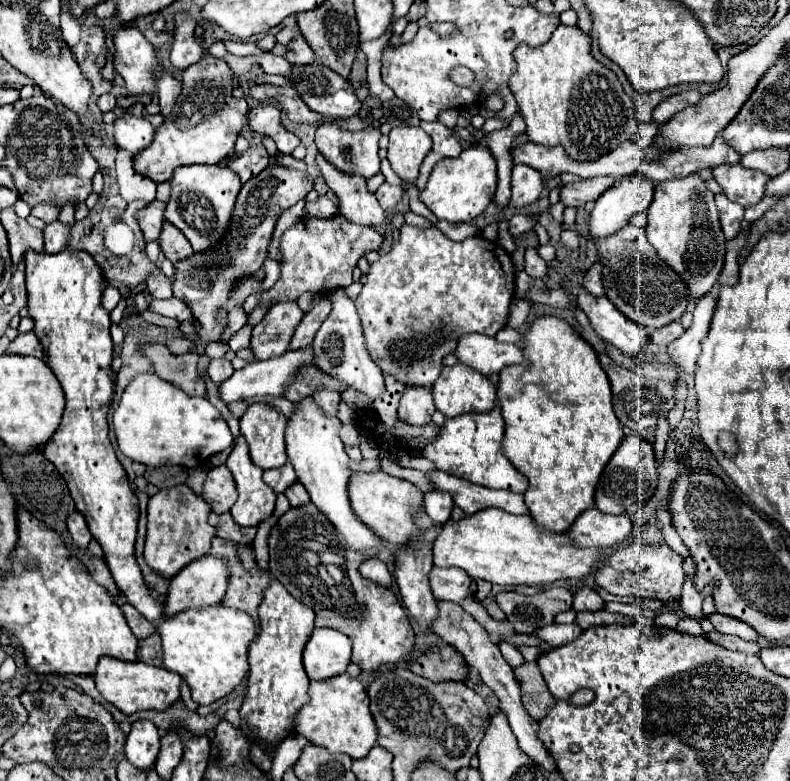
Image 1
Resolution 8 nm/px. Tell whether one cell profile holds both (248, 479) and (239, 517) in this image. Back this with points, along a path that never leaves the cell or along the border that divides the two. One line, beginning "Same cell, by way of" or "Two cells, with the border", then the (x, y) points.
Same cell, by way of (240, 507)

